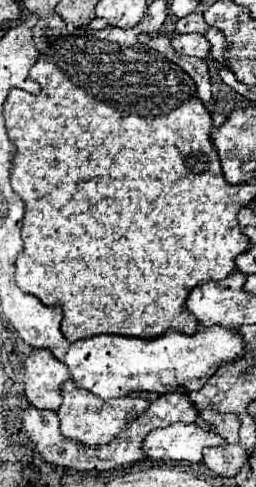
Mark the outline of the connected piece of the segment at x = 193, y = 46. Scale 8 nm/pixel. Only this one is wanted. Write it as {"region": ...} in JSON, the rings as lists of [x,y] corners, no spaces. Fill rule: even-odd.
{"region":[[[198,33],[174,35],[172,47],[182,55],[192,55],[192,57],[200,57],[200,59],[208,59],[208,55],[210,55],[210,43],[206,41],[204,35],[198,35]]]}

